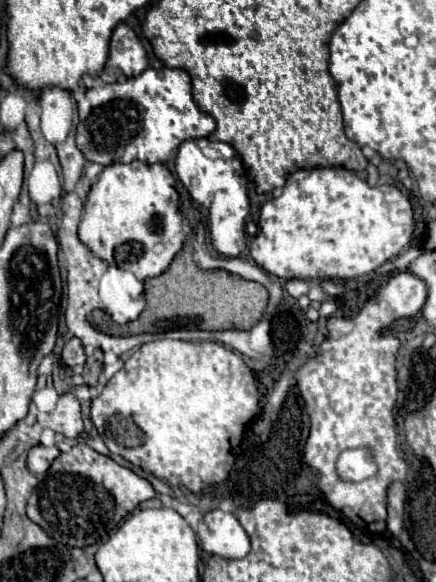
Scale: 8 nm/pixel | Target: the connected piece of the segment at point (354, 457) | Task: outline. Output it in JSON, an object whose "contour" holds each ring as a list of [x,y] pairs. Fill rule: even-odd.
{"contour":[[[368,448],[344,450],[336,460],[336,472],[345,481],[360,482],[374,476],[376,471],[377,466]]]}

